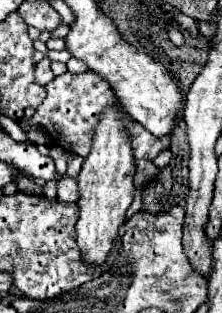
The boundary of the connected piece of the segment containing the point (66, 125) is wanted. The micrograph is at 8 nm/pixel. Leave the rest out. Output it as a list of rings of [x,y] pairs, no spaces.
[[[87,71],[87,73],[81,73],[81,75],[63,73],[47,85],[47,97],[37,107],[35,117],[31,121],[21,119],[19,125],[21,125],[21,129],[27,129],[29,125],[43,127],[51,137],[57,139],[57,143],[65,151],[87,157],[89,147],[91,147],[91,139],[93,139],[93,127],[97,125],[97,121],[101,117],[101,111],[107,105],[113,105],[113,103],[115,103],[113,91],[111,91],[109,83],[103,77],[95,75],[93,71]]]

